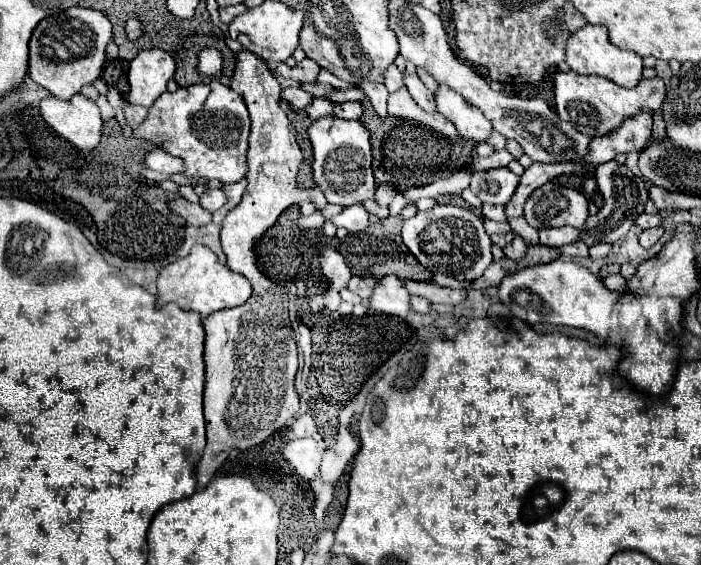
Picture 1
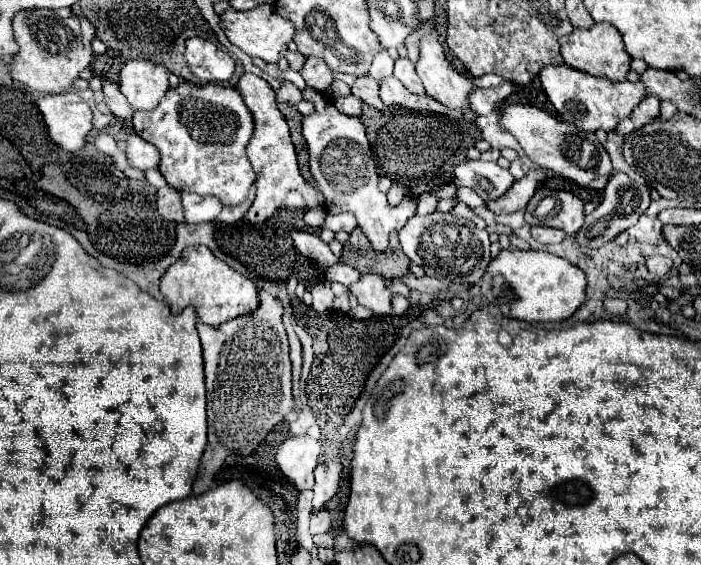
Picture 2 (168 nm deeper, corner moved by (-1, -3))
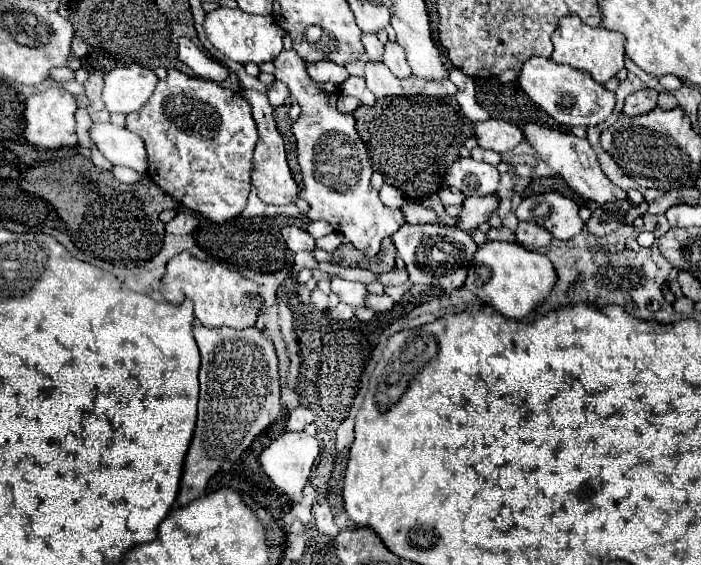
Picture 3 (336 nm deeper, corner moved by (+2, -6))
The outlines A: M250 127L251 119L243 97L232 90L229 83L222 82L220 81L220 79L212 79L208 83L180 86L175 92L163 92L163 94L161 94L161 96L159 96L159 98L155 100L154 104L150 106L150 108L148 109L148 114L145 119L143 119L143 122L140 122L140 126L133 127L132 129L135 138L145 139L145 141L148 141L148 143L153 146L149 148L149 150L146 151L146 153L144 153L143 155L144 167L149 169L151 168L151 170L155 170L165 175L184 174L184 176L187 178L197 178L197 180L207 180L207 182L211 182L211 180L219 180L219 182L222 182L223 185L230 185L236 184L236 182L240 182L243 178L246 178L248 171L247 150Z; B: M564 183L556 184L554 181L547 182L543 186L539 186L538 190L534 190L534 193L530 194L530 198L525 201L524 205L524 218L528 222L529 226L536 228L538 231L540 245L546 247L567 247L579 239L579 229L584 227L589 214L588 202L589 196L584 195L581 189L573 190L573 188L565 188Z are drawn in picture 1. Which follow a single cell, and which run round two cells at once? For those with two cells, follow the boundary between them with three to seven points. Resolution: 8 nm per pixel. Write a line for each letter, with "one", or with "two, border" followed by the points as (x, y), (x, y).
A: two, border (153, 147), (162, 147), (168, 153), (176, 156), (183, 164), (183, 173)
B: two, border (578, 229), (570, 225), (560, 225), (543, 227), (537, 230)

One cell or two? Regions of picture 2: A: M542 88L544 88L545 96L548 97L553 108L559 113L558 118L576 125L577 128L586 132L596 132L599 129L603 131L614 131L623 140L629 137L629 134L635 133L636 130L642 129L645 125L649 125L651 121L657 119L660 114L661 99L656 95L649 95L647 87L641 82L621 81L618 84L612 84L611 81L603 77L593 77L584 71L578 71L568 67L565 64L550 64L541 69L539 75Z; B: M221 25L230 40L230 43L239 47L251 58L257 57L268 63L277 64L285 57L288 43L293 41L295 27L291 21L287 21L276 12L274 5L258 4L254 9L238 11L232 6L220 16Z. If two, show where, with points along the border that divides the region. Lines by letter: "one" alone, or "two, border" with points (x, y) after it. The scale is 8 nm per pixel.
A: two, border (648, 95), (630, 112), (614, 129)
B: one

